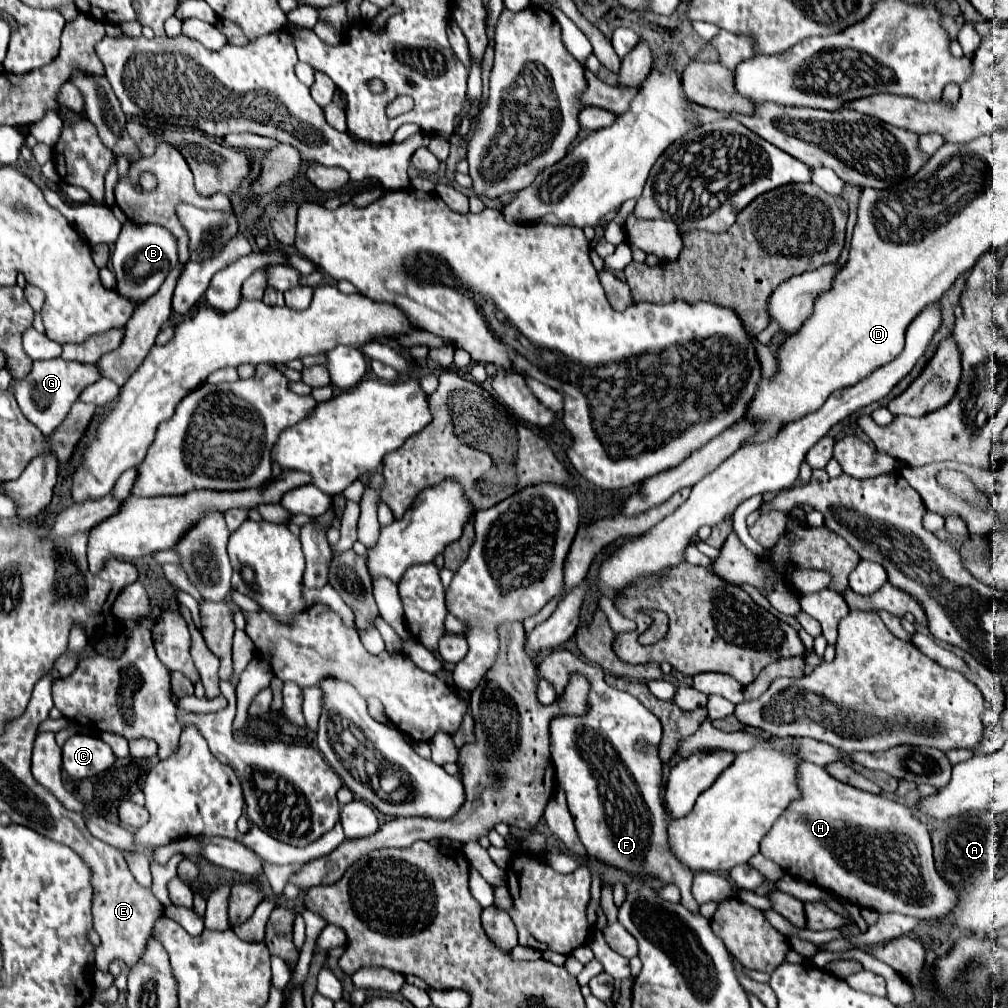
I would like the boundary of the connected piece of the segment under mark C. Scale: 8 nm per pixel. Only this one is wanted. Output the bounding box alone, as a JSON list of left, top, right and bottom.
[63,735,115,779]

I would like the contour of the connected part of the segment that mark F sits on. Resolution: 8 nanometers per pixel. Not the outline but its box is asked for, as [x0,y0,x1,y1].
[537,649,699,913]

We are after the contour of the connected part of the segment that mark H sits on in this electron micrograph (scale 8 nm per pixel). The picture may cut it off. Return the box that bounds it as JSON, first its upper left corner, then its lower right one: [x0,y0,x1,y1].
[761,761,957,919]

